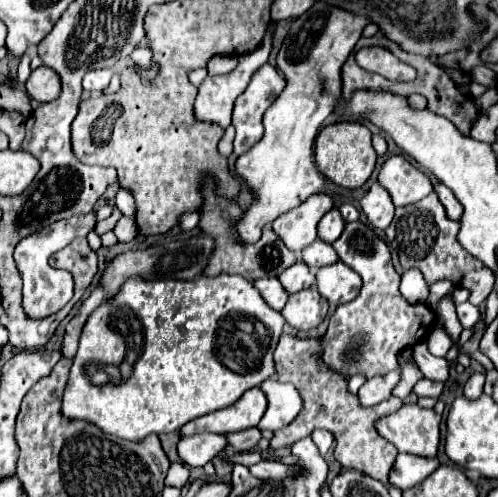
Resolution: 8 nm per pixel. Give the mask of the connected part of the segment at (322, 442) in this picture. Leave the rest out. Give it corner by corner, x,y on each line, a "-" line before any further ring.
313,430
311,438
313,438
313,442
317,444
321,456
325,456
327,450
331,448
331,444
333,444
333,436
331,436
331,432
327,432
327,430

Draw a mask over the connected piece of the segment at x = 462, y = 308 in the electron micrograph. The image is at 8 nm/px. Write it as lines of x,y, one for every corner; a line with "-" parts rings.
463,302
457,306
457,316
463,328
473,328
479,322
479,310
471,302

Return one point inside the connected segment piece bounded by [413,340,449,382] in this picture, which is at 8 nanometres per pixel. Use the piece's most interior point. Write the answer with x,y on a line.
434,368

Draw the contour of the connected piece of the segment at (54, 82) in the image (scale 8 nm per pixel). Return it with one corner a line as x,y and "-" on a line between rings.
39,66
37,70
31,72
25,86
31,98
39,102
51,102
61,92
61,76
49,66

